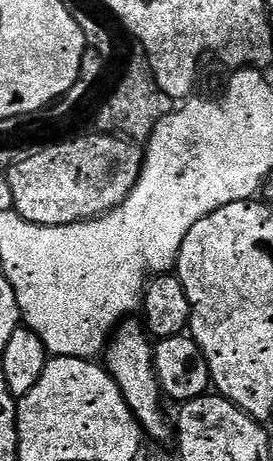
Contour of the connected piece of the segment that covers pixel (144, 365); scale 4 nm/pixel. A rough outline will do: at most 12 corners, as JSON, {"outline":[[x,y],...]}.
{"outline":[[113,332],[103,365],[142,431],[170,437],[150,335]]}

